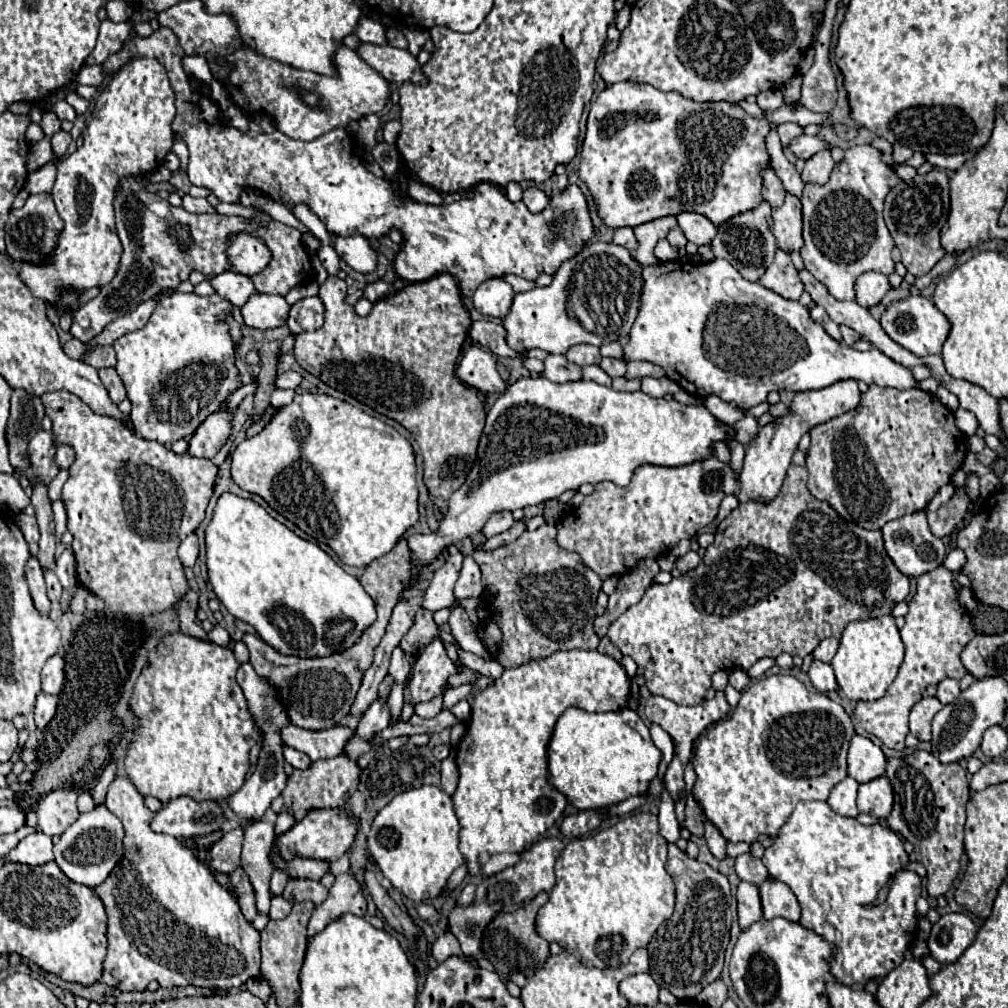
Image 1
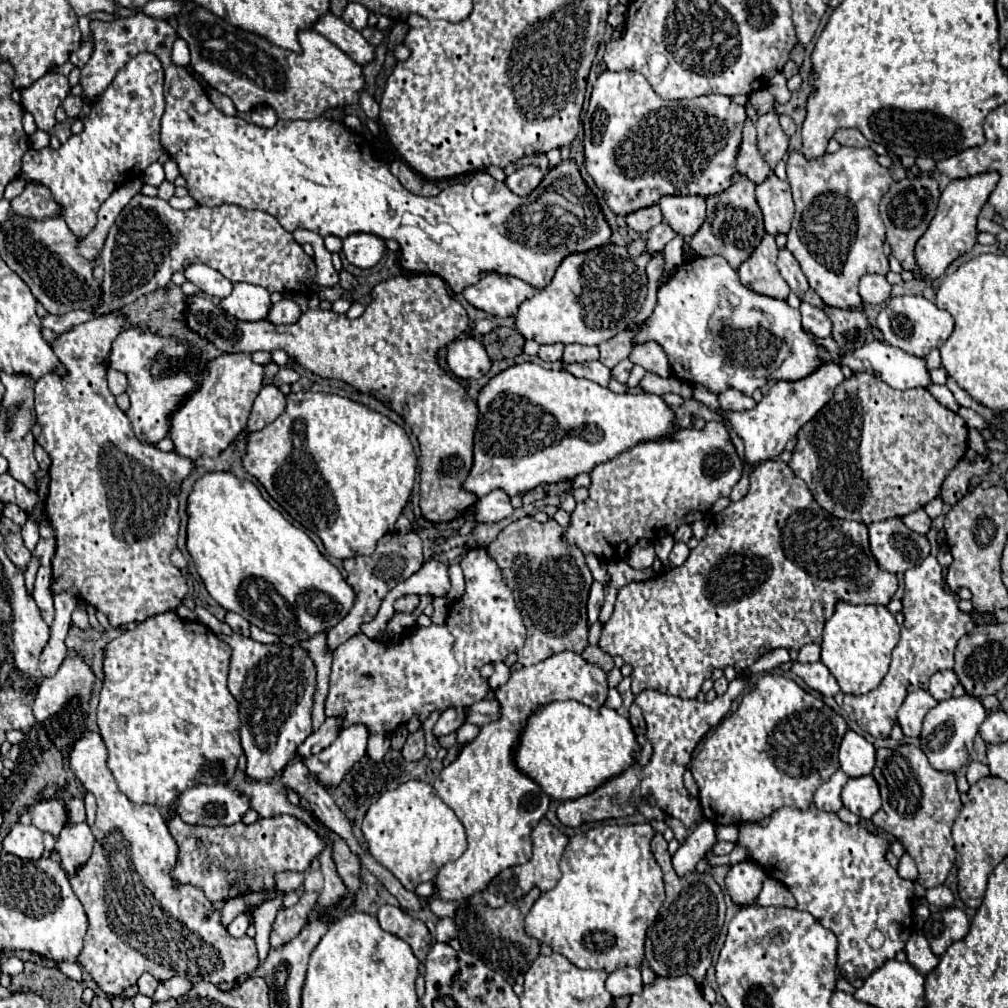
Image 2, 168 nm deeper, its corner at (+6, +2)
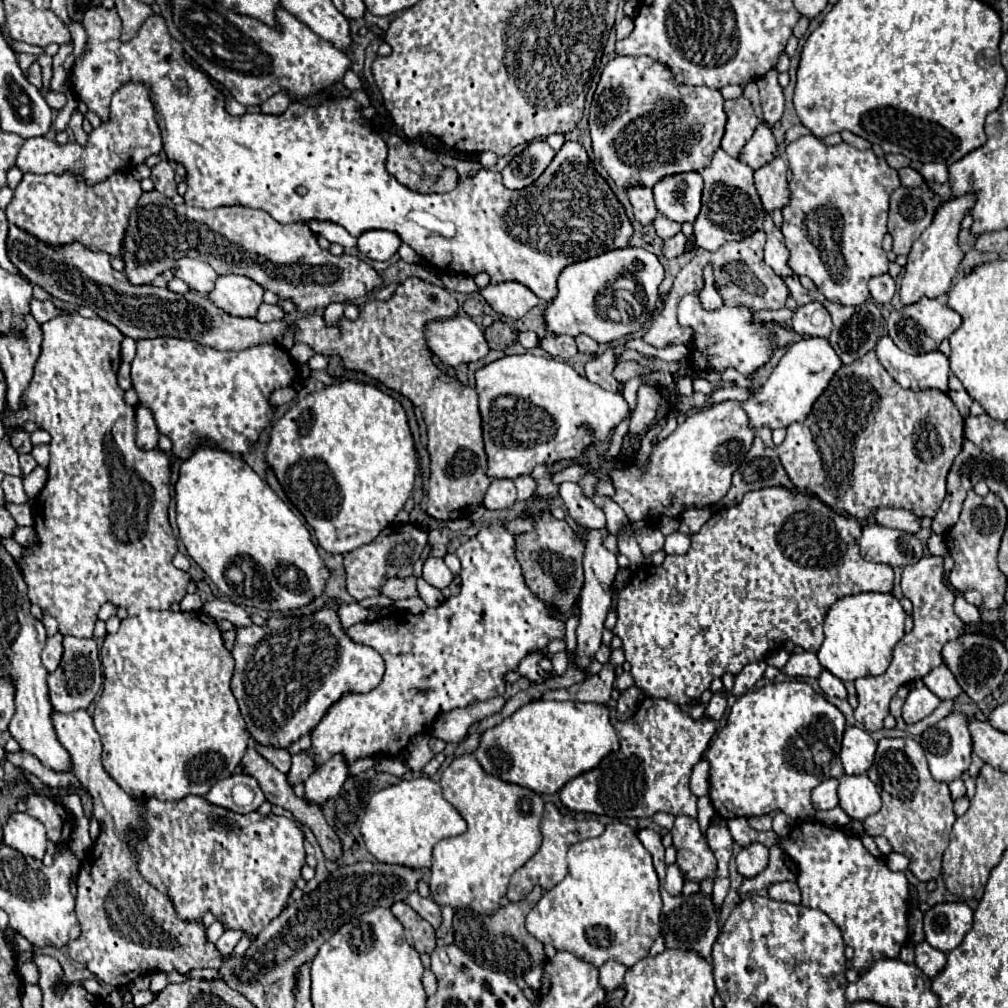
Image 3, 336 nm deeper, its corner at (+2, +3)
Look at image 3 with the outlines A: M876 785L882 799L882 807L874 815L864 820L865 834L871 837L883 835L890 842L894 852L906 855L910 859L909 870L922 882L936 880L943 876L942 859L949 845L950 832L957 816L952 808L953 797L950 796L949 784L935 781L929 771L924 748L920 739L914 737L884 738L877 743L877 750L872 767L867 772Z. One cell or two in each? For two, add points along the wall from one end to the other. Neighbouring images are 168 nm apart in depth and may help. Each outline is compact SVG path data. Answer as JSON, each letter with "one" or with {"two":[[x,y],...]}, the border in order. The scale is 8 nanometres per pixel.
{"A":"one"}

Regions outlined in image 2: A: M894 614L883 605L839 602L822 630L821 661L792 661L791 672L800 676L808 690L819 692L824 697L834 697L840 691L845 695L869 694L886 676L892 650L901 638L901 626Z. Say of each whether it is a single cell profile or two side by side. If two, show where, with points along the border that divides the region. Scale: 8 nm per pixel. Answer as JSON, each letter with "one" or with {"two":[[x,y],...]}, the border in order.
{"A":{"two":[[821,661],[832,676],[841,690]]}}

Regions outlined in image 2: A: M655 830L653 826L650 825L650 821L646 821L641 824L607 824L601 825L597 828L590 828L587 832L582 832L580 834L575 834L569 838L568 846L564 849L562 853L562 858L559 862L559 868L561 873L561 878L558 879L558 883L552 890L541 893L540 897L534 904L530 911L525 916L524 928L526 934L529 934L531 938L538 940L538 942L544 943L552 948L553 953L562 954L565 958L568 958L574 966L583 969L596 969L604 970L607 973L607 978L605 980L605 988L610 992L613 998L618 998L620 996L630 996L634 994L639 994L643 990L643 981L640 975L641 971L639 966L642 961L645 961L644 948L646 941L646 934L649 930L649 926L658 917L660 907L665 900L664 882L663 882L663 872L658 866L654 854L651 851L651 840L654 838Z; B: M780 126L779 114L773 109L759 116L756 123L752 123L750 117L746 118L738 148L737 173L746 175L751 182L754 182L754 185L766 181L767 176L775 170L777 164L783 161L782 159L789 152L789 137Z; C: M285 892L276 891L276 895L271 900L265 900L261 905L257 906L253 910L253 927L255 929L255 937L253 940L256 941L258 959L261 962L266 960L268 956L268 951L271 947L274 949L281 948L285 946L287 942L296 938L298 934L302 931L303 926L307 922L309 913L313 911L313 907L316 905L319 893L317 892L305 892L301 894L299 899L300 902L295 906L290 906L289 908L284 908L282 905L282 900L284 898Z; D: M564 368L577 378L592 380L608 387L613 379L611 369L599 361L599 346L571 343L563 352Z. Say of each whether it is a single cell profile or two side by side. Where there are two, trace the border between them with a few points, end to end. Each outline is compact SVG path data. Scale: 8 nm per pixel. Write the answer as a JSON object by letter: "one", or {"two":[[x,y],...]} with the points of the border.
{"A":{"two":[[638,967],[636,965],[618,967],[607,973]]},"B":{"two":[[755,123],[756,147],[771,170]]},"C":{"two":[[283,907],[275,915],[271,923],[268,941],[270,947]]},"D":{"two":[[598,360],[581,362],[564,363]]}}

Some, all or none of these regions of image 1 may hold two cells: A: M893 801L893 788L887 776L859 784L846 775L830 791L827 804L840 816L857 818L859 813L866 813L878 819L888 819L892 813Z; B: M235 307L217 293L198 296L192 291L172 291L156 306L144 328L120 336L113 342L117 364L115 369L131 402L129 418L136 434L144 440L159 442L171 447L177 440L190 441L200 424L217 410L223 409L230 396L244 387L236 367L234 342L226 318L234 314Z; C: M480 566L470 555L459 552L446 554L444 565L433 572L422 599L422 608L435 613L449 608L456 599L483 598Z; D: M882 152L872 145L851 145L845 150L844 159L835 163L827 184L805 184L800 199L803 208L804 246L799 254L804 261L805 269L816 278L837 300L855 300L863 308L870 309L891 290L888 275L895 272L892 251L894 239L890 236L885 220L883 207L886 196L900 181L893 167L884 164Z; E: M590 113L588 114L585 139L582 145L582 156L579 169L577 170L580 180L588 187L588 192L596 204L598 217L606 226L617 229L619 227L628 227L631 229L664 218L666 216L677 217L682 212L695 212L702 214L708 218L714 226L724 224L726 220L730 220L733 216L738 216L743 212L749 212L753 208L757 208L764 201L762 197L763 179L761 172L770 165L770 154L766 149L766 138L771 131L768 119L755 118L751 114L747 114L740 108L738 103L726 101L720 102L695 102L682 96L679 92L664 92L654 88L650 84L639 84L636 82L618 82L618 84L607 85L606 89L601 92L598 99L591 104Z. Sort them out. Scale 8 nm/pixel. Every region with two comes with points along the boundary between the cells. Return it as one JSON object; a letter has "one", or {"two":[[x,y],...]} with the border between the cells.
{"A":{"two":[[859,784],[856,797],[856,806],[859,812]]},"B":"one","C":{"two":[[463,556],[461,568],[452,590],[456,598]]},"D":{"two":[[887,277],[881,271],[864,271],[854,283],[855,299]]},"E":"one"}

